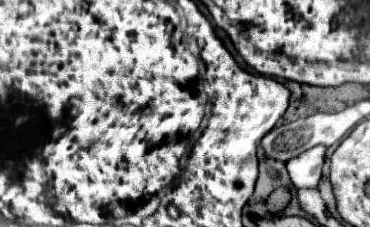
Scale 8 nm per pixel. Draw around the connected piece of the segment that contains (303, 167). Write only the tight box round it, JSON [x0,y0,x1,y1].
[287,145,327,189]

